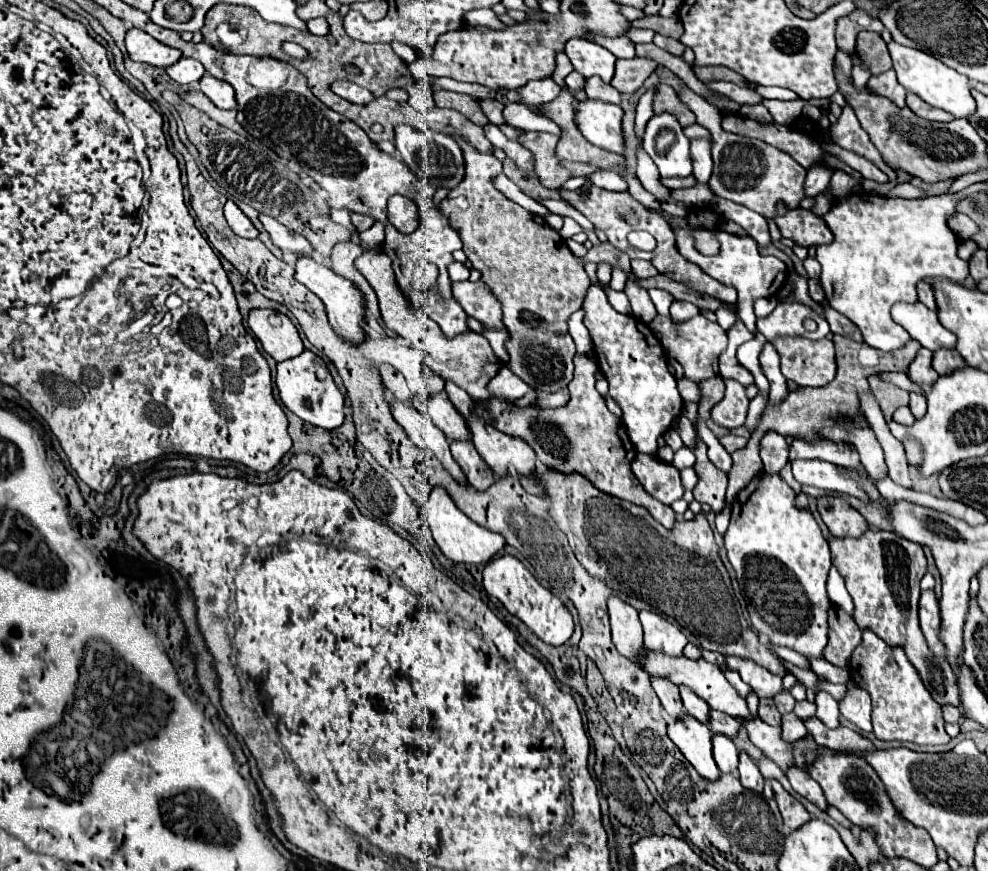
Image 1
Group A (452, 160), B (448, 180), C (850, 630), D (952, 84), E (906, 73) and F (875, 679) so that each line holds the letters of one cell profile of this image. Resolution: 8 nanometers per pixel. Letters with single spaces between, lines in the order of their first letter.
A B
C
D E
F

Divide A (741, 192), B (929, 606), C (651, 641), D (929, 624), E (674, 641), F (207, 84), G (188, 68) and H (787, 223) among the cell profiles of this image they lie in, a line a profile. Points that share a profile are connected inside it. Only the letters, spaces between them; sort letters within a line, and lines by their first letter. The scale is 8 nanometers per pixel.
A
B D
C E
F
G
H

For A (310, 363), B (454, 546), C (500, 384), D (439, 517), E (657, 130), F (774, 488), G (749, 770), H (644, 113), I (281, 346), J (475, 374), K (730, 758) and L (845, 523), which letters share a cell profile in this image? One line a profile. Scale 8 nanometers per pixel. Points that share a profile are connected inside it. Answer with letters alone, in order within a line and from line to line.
A
B D
C
E
F
G
H
I
J
K
L

